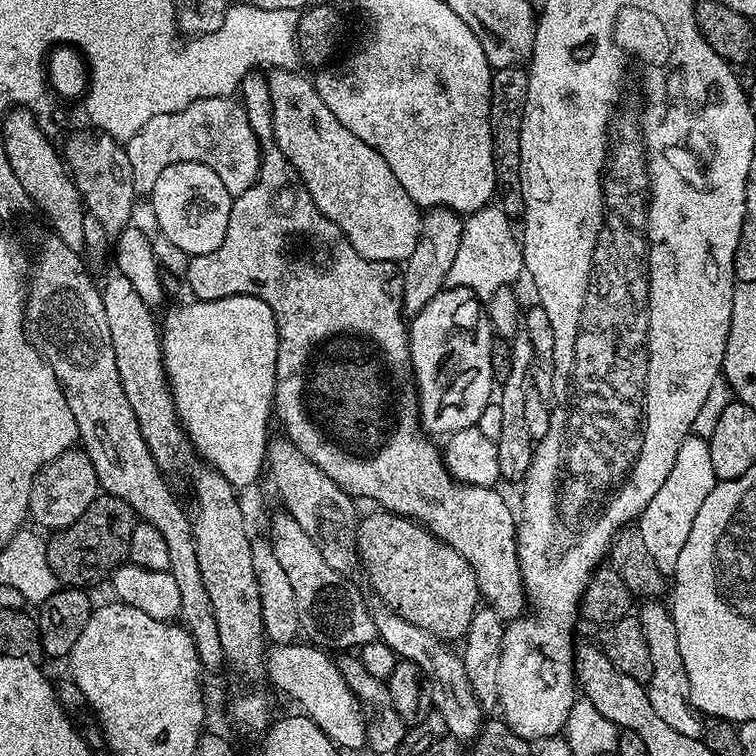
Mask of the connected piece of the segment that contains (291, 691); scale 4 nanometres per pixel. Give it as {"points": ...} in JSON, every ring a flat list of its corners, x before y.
{"points":[[293,642,291,644,272,644,266,652,266,676,280,692,285,692,303,715,309,716,337,748,361,748,366,744,365,711,360,707,358,698,346,686,340,665,331,660,325,649,311,643]]}

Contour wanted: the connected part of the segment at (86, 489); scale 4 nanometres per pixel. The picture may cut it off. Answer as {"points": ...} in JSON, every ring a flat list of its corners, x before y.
{"points":[[73,446,38,470,30,486,28,514,31,523,41,524,36,526,47,530,70,526,78,522,82,514,86,514,90,502,94,502,101,492,98,474,94,474,94,462,90,462,90,458,79,447]]}

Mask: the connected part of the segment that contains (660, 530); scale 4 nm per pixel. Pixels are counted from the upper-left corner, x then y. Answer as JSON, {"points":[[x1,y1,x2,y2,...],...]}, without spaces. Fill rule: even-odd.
{"points":[[689,434,682,446,678,446,678,458,674,458,674,466,671,467,666,482,662,482,658,494,650,498,646,510,642,510,638,517,642,542,646,542,646,550,650,550,650,558,654,558,654,564,660,572,675,573,678,554,682,554,682,546,686,546,686,537,690,535,690,526,694,526,694,517,698,515,702,502,706,502,706,494,714,490,717,482,714,462,710,462,707,439]]}

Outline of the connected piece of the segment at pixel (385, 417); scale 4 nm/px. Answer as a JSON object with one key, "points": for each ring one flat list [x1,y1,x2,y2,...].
{"points":[[260,70,246,73,244,81,240,83,238,96,250,126,256,131,257,140,263,145,260,174,255,184,233,199,226,236,218,250,202,252,189,259,186,273,189,290,196,300,217,296,262,298,262,302,270,306,278,326,274,412,278,420,280,416,283,435,287,440,294,442,294,446,298,446,298,450,302,450,302,454,306,454,306,458,310,458,310,462,314,462,314,466,318,466,318,470,322,470,322,474,326,474,326,478,330,478,330,482,337,484,347,496,361,501,373,500,376,503,373,505,381,509,398,516,407,516,458,550,458,554,462,554,462,558,466,558,474,570,483,603,493,608,501,621,511,622,523,617,526,597,516,553,518,516,513,505,511,508,496,488,461,484,459,480,452,479,444,467,441,449,431,444,433,441,425,435,421,425,415,419,400,420,400,404,392,389,392,383,396,380,394,373,356,372,360,368,356,360,340,364,339,358,332,356,324,364,323,358,316,356,323,344,339,336,361,336,388,356,407,357,408,334,402,315,404,277,401,269,390,262,362,258,358,250,350,246,342,230,338,230,338,226,334,226,334,222,330,222,330,218,318,210,300,183,299,176,293,173,290,162,273,142,267,75]]}

